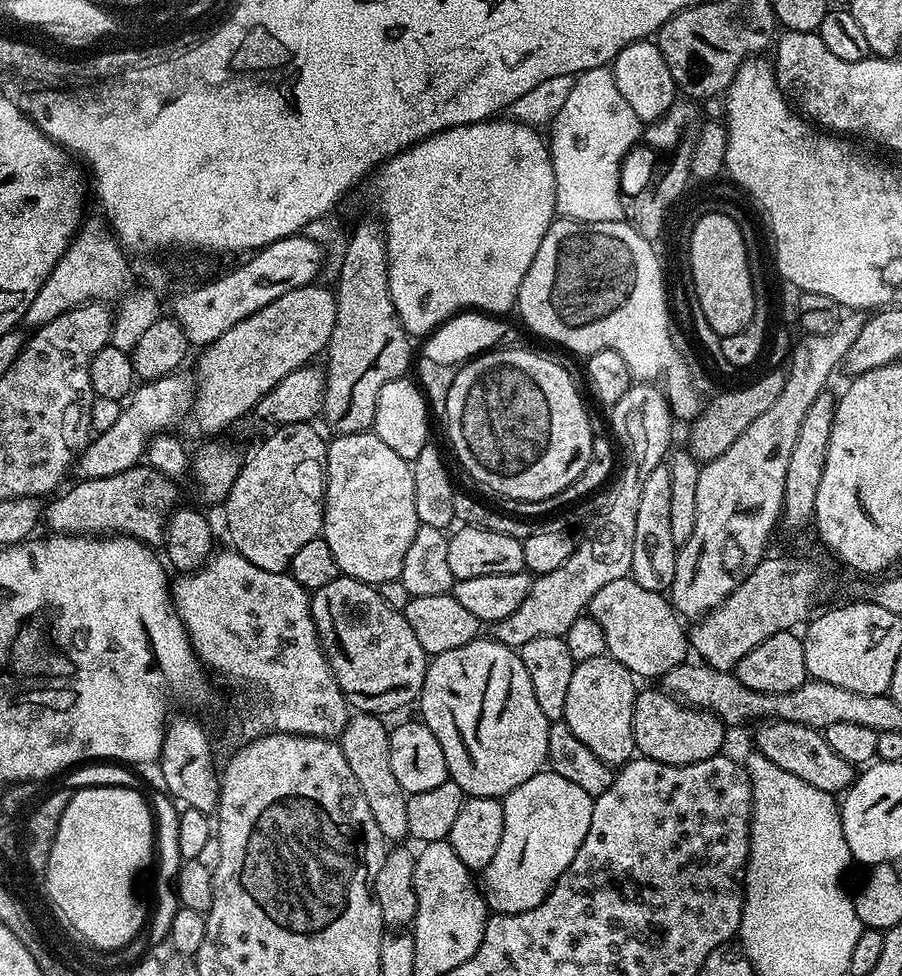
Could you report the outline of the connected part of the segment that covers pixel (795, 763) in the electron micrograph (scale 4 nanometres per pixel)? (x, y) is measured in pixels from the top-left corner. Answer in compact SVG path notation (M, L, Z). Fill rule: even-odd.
M771 719L761 723L756 732L755 751L761 752L774 766L794 774L794 778L802 778L802 782L810 782L823 792L843 794L852 786L858 772L846 758L838 758L834 750L826 742L823 731L811 728L808 724L799 724L789 720Z

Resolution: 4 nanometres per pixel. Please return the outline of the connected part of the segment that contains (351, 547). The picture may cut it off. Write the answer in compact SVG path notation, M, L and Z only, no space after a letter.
M372 430L359 432L358 434L346 434L345 436L333 435L331 439L327 441L328 470L324 489L324 530L322 539L326 542L326 546L330 546L330 551L334 554L334 562L338 562L343 575L373 586L378 586L382 582L399 580L402 574L402 561L406 559L406 550L410 550L410 542L414 542L414 534L420 529L421 525L418 518L418 510L414 510L414 474L412 473L412 465L398 454L394 454L394 450L390 450L390 446L386 446L386 442L382 442L382 438L378 438L375 431Z

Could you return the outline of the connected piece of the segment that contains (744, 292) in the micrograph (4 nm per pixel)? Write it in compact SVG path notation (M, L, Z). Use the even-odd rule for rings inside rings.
M707 212L700 215L696 224L692 225L686 245L688 264L692 267L692 284L696 287L695 303L700 304L712 331L717 335L738 334L747 327L756 305L742 230L726 214Z

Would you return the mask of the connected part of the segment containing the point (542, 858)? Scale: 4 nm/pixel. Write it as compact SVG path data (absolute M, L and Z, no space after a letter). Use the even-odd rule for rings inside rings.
M545 770L526 778L522 786L503 797L504 829L498 854L483 869L484 903L496 914L518 914L534 910L548 897L556 879L574 862L574 854L590 830L590 814L594 797L562 778L562 774Z

